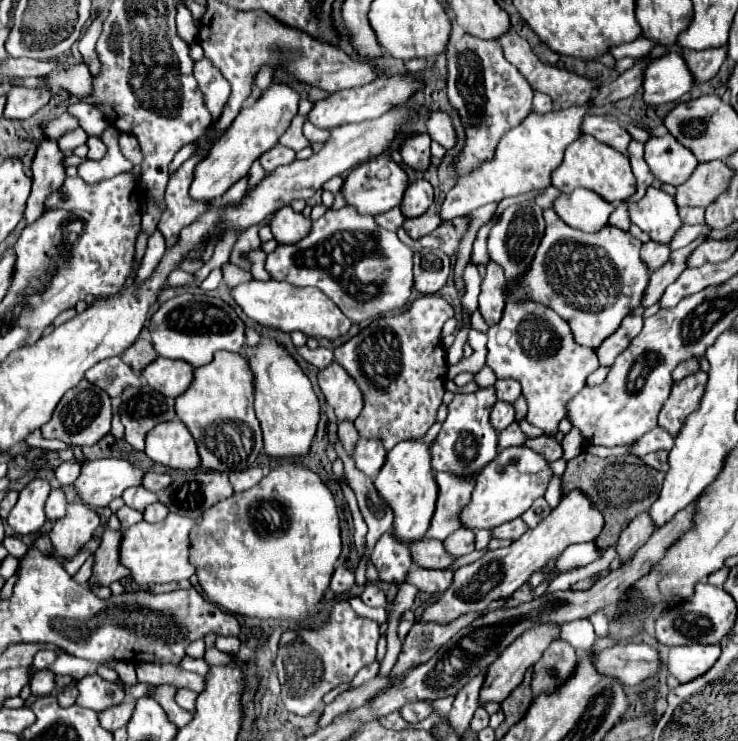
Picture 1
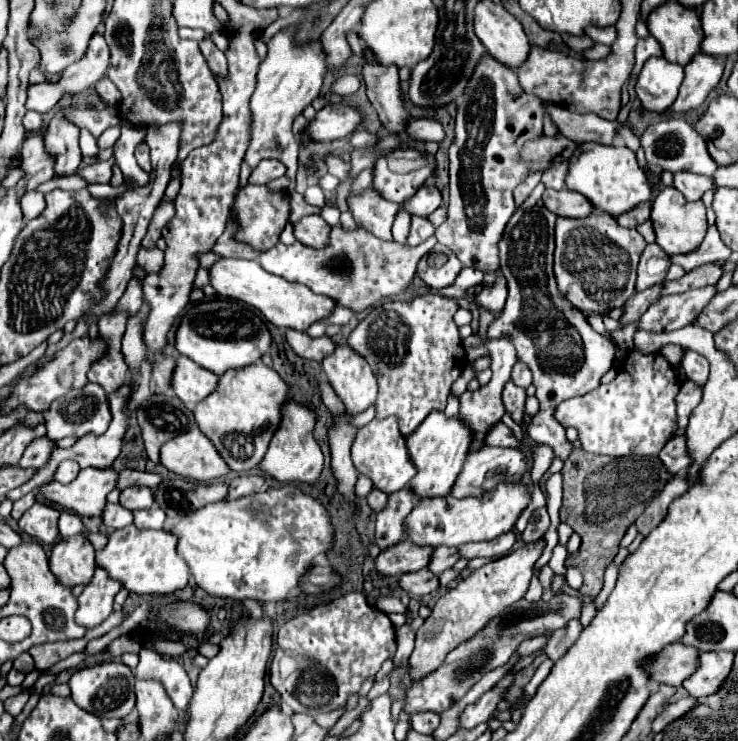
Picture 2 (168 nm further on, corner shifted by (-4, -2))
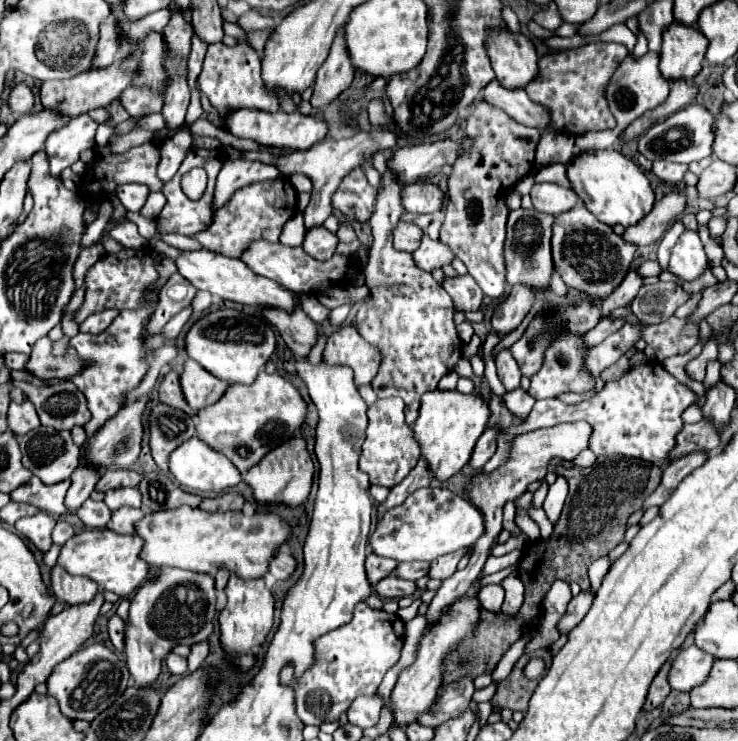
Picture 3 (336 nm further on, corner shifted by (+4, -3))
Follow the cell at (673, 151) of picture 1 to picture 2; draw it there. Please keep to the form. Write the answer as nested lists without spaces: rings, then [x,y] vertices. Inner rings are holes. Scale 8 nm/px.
[[[672,117],[672,119],[650,125],[642,133],[640,145],[642,145],[644,153],[646,153],[648,163],[658,165],[658,167],[662,167],[666,171],[672,171],[672,173],[692,171],[692,173],[698,173],[698,175],[714,175],[714,171],[718,167],[714,163],[714,159],[710,157],[706,141],[702,139],[702,135],[696,131],[696,127],[690,121],[686,121],[682,117]]]

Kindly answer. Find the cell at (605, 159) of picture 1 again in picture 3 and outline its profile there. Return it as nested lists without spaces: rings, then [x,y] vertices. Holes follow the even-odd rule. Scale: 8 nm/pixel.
[[[594,150],[582,152],[572,162],[566,164],[568,180],[572,190],[584,202],[588,212],[592,212],[600,222],[614,226],[630,226],[636,224],[642,216],[646,216],[654,204],[654,192],[646,174],[622,152],[616,150]]]

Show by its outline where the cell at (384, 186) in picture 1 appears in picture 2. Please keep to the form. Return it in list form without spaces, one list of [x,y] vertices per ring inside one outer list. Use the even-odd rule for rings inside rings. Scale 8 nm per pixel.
[[[394,149],[374,167],[374,189],[388,201],[402,205],[436,173],[434,155],[426,151]]]

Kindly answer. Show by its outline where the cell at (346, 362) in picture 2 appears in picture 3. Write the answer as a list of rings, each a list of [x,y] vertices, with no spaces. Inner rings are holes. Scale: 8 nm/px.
[[[352,326],[340,328],[328,336],[322,360],[326,364],[344,364],[354,372],[354,384],[364,386],[370,384],[378,372],[380,356],[378,350],[362,340]]]

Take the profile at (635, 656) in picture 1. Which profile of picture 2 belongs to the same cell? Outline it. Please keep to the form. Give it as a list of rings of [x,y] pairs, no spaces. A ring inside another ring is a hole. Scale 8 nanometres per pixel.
[[[672,643],[646,665],[650,665],[648,671],[654,681],[680,687],[698,669],[698,651],[684,643]]]

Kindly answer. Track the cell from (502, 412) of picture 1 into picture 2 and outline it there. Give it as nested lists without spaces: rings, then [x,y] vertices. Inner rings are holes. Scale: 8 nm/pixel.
[[[510,379],[504,387],[504,393],[502,393],[502,399],[504,399],[504,407],[506,411],[512,413],[514,421],[520,423],[522,419],[522,411],[524,411],[524,401],[526,401],[526,389],[522,387],[516,387],[514,381]]]

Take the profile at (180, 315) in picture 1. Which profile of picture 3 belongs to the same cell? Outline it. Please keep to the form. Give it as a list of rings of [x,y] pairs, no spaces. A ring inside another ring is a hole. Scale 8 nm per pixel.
[[[216,310],[208,312],[192,324],[186,332],[186,354],[196,360],[202,368],[226,382],[252,384],[258,370],[268,362],[276,348],[274,330],[262,314],[252,314],[244,310]]]

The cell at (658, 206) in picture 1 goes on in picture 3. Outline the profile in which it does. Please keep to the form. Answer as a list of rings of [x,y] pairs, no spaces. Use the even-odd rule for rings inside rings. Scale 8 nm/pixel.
[[[686,230],[678,238],[678,244],[670,252],[668,270],[674,272],[682,280],[698,278],[708,266],[708,258],[704,256],[704,246],[696,230]]]

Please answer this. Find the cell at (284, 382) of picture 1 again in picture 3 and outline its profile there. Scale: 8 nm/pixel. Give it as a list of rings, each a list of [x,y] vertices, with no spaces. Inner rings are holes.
[[[292,436],[288,442],[268,452],[254,468],[250,468],[244,474],[244,482],[252,486],[254,498],[258,502],[284,502],[288,506],[298,506],[308,498],[312,478],[314,478],[314,462],[310,452],[306,450],[306,442],[302,436]]]

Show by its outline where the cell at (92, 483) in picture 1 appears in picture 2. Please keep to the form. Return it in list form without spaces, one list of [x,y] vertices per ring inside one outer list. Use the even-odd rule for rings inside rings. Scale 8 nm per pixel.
[[[88,467],[88,469],[82,469],[72,483],[62,485],[58,481],[50,481],[50,483],[38,487],[38,493],[42,497],[46,497],[48,501],[64,507],[66,511],[74,511],[80,517],[82,515],[94,517],[94,515],[102,513],[102,509],[106,505],[106,495],[116,487],[116,479],[118,479],[118,473],[114,469],[94,469],[94,467]]]

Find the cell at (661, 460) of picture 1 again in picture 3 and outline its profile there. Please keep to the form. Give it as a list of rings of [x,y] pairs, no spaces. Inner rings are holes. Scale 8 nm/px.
[[[700,420],[696,424],[684,424],[682,432],[676,434],[676,444],[672,452],[666,456],[666,460],[674,462],[698,450],[712,452],[712,450],[718,450],[718,446],[720,446],[720,438],[714,432],[714,428],[708,428],[706,420]]]

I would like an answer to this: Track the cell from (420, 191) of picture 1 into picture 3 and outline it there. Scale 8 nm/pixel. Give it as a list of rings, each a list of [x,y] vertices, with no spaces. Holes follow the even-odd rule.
[[[410,184],[402,190],[402,206],[406,212],[432,214],[444,204],[444,194],[434,184]]]

